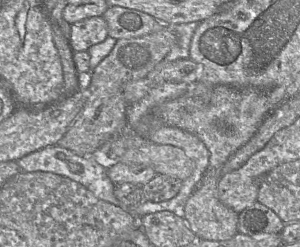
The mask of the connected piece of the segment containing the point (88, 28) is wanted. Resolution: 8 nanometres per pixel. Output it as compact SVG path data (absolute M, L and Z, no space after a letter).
M102 16L83 19L71 25L69 45L71 51L87 51L108 37L107 23Z

